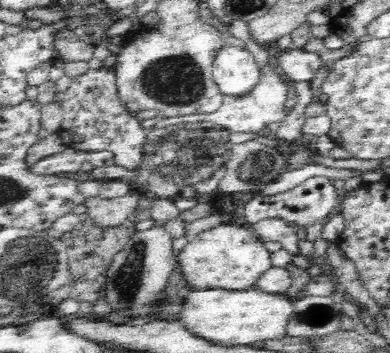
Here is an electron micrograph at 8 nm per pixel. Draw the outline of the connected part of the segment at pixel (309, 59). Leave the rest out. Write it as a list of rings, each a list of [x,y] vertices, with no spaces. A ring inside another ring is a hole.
[[[295,49],[277,57],[277,64],[288,80],[310,83],[324,62],[316,53]]]

